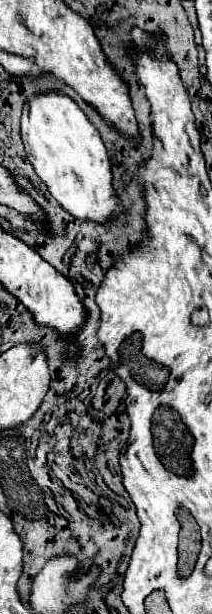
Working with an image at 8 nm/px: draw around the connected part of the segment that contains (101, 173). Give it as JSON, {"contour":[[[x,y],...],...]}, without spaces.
{"contour":[[[39,92],[27,98],[23,116],[21,116],[21,138],[25,144],[25,152],[29,162],[33,164],[39,178],[47,184],[51,196],[75,218],[105,222],[111,214],[121,214],[123,206],[111,186],[111,164],[105,150],[105,144],[97,132],[97,128],[89,122],[85,112],[77,106],[73,98],[63,92]]]}

